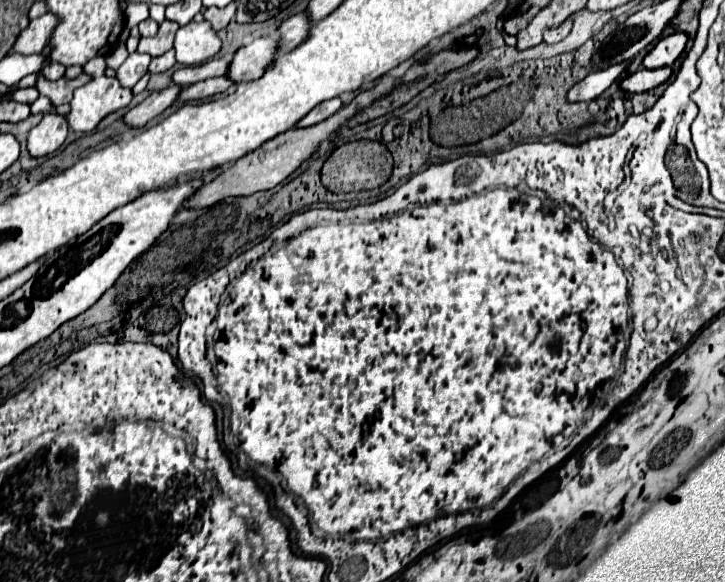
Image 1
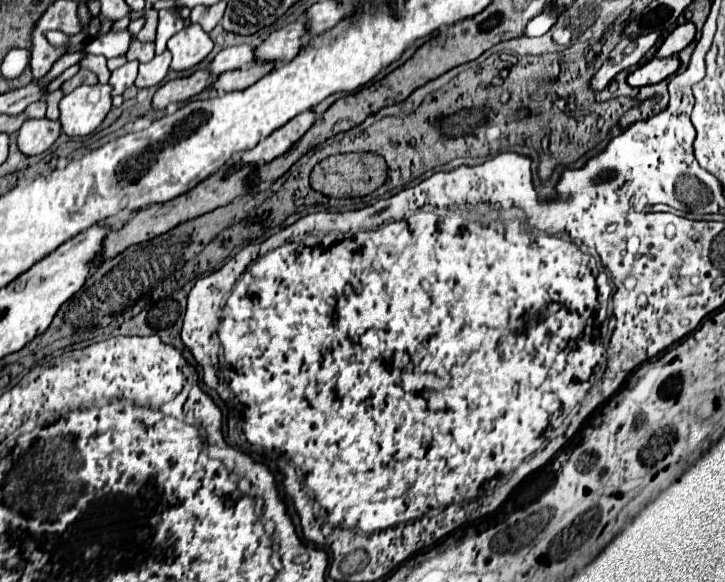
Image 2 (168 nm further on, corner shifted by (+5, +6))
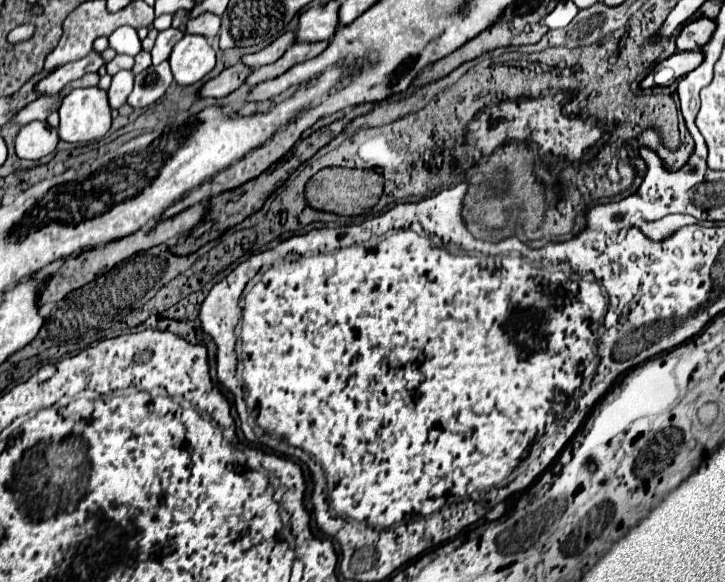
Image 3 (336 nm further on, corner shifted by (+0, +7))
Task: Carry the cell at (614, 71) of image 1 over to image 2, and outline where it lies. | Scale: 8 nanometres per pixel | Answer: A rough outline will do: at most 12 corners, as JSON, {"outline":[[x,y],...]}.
{"outline":[[660,33],[622,39],[590,81],[602,91],[616,73],[636,65]]}

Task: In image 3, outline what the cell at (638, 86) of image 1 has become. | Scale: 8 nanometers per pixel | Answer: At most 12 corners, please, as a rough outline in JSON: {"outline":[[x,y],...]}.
{"outline":[[701,50],[657,62],[641,88],[671,86],[703,62]]}

